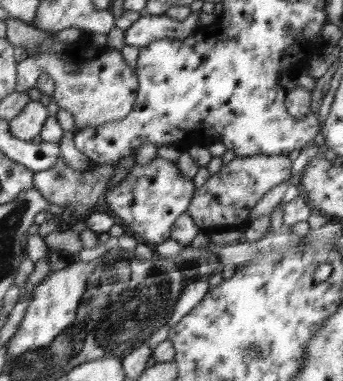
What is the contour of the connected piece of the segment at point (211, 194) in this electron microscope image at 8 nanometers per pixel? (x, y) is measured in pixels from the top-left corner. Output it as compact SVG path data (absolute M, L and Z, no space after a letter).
M254 155L250 158L234 157L230 163L223 165L218 173L208 177L208 181L196 189L187 210L198 228L207 231L224 229L247 223L246 209L250 211L260 197L272 187L290 179L292 161L290 156Z

